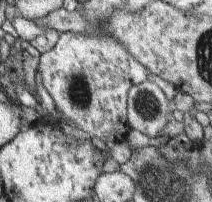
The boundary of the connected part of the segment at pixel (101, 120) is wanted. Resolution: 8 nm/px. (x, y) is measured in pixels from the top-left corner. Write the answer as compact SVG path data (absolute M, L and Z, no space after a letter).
M64 32L60 34L57 44L47 52L41 53L41 59L39 61L38 75L40 76L40 83L42 87L49 93L49 96L53 99L56 112L61 118L61 124L66 123L65 120L73 122L77 128L81 131L85 131L89 134L89 137L99 143L101 146L106 144L113 145L117 141L126 140L126 135L128 132L127 124L127 99L128 92L132 86L136 84L141 84L142 82L147 81L147 75L150 72L141 64L138 60L135 60L114 38L110 36L105 36L98 32L97 34L92 34L91 36L80 35L72 32Z

